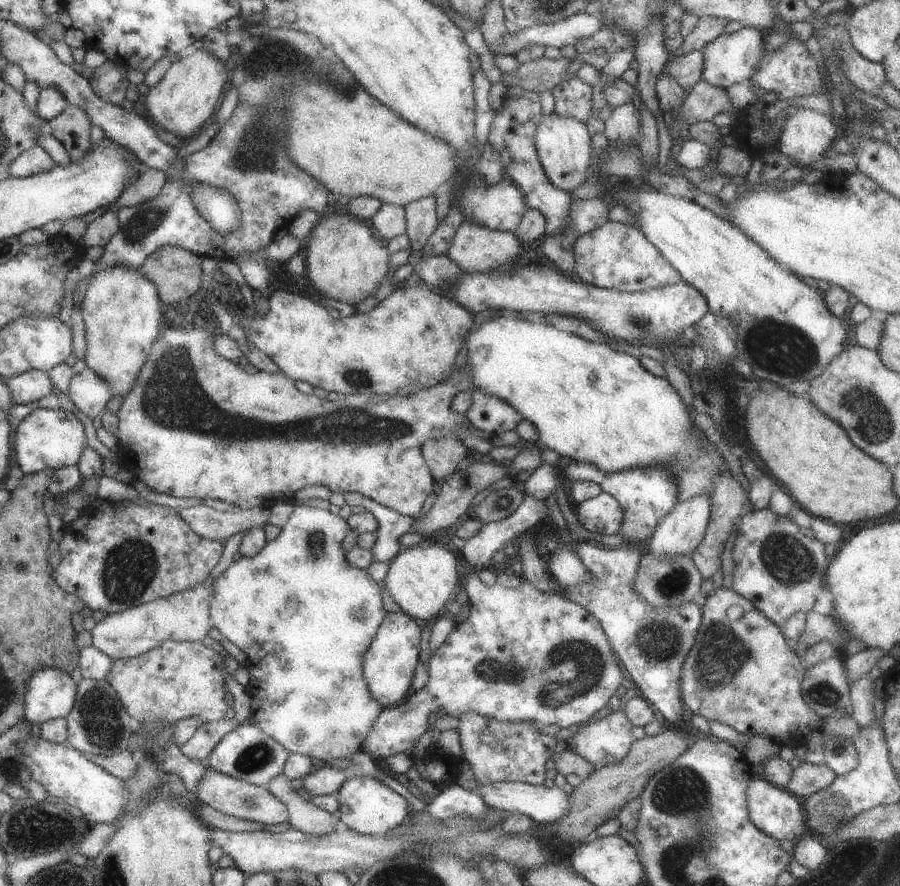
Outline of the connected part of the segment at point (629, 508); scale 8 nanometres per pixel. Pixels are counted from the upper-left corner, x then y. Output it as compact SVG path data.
M567 462L563 468L565 487L575 481L593 481L599 485L603 493L610 494L619 503L622 510L622 523L618 534L623 542L645 544L659 521L673 508L676 503L676 483L674 477L663 467L628 469L616 473L601 472L595 465Z

